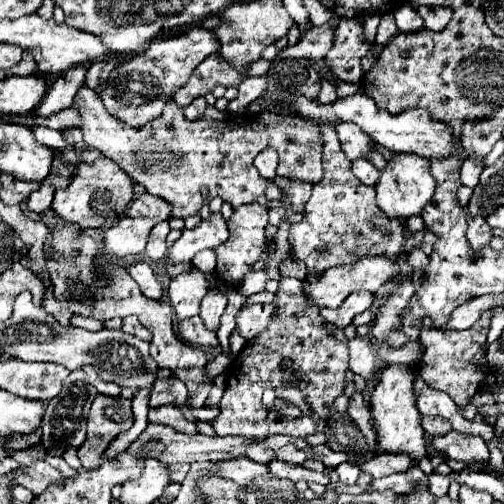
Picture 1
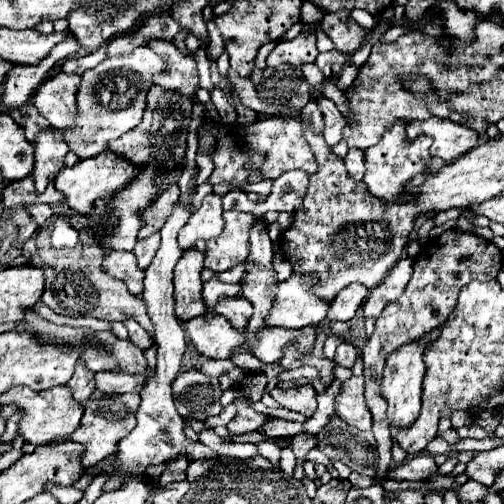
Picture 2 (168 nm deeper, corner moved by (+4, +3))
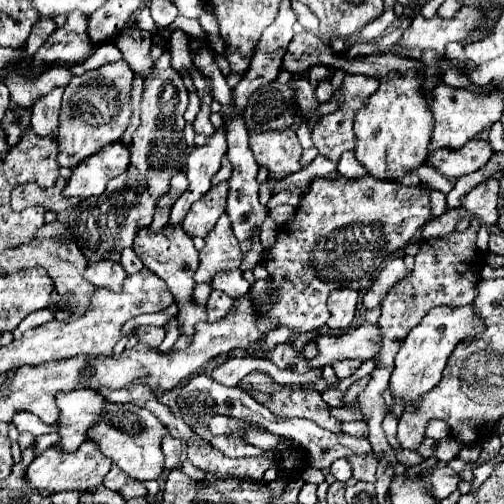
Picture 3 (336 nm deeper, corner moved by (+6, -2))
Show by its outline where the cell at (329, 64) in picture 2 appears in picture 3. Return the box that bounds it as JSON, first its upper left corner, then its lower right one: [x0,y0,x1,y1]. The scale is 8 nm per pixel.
[308,65,330,87]

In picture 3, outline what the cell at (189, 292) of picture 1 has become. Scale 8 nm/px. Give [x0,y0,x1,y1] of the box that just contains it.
[132,223,206,335]

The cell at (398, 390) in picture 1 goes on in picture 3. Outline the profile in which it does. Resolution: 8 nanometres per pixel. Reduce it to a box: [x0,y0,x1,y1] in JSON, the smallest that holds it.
[390,305,486,403]

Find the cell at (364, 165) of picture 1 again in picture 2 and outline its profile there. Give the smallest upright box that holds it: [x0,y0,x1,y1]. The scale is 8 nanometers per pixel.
[344,150,366,180]

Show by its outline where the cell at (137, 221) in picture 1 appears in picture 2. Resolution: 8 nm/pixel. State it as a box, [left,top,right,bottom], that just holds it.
[138,184,180,238]

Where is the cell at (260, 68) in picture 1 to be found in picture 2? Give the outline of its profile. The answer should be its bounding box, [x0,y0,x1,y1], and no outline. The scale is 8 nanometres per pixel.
[148,40,200,96]

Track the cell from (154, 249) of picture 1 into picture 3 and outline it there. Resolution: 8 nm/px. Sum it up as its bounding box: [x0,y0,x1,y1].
[120,249,144,275]

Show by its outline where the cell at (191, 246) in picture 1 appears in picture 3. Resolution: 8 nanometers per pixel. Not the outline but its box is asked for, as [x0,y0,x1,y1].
[182,181,228,237]

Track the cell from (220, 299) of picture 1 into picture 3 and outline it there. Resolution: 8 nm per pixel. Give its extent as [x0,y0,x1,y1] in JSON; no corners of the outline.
[212,269,250,299]

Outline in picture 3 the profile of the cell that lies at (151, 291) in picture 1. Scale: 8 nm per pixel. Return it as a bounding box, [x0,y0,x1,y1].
[84,261,126,291]

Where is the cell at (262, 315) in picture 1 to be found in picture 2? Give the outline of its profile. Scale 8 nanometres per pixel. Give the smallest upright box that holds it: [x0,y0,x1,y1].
[214,298,252,332]

